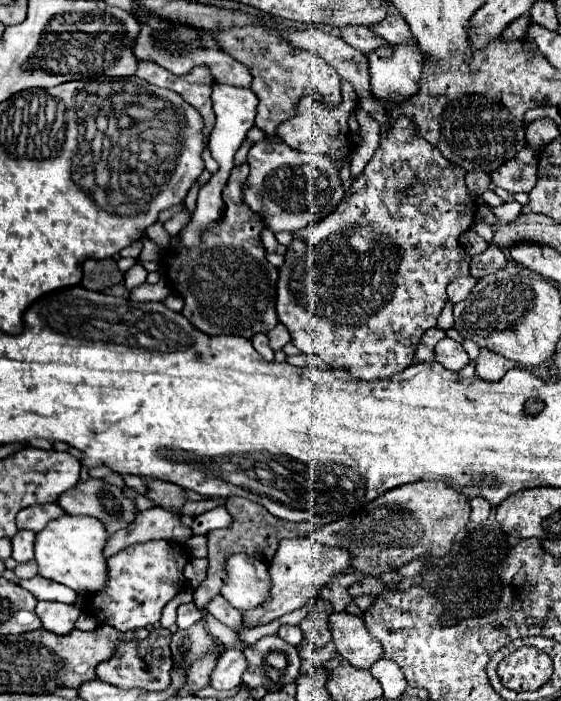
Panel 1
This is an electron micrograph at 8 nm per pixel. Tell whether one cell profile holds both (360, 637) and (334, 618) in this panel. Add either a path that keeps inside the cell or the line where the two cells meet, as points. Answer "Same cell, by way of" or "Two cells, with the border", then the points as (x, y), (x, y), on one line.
Same cell, by way of (358, 638)

